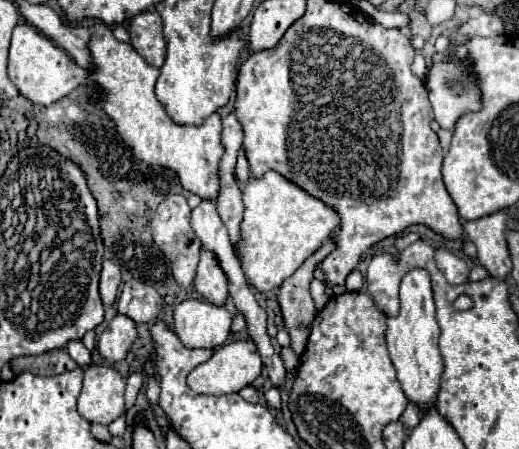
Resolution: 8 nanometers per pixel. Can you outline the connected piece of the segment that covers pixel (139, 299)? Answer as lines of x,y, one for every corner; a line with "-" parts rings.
129,280
123,284
123,290
117,298
117,308
137,324
145,324
157,318
159,310
163,308
163,298
153,286
141,280

